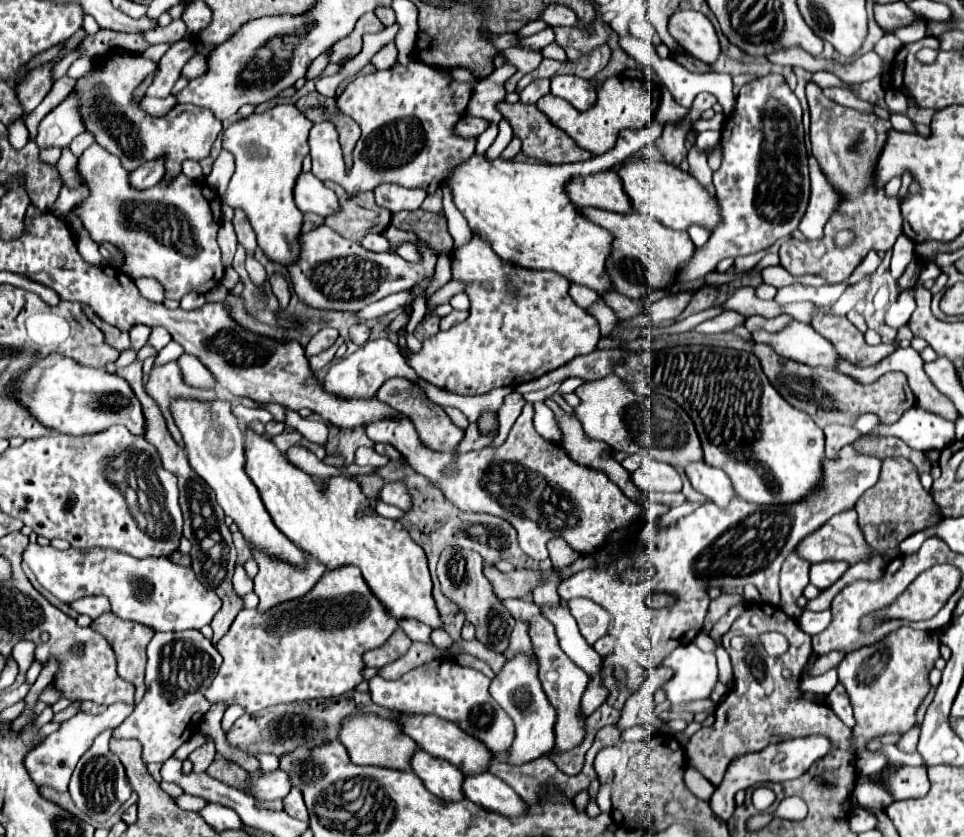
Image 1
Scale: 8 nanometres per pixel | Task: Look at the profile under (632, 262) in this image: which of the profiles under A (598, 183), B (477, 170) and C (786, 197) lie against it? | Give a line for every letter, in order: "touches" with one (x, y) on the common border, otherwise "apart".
A: touches (604, 209)
B: touches (611, 243)
C: touches (684, 264)

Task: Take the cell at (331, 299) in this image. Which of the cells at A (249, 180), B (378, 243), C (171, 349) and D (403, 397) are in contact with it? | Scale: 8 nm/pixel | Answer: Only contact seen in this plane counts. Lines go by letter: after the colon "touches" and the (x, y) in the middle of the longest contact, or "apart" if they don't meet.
A: touches (297, 249)
B: touches (372, 251)
C: apart
D: apart

